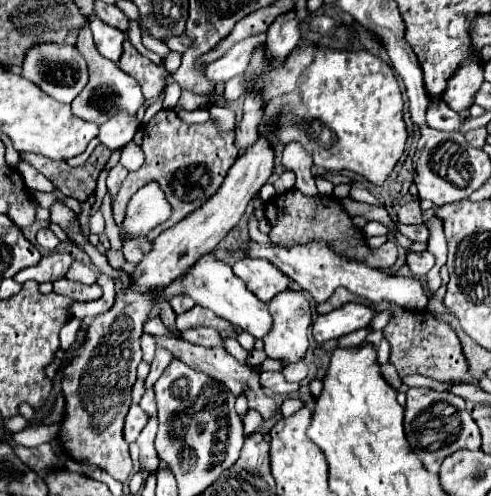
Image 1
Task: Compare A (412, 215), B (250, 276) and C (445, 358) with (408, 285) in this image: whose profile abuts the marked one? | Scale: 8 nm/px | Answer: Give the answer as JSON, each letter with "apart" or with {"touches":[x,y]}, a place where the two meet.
{"A":"apart","B":{"touches":[272,263]},"C":{"touches":[400,307]}}

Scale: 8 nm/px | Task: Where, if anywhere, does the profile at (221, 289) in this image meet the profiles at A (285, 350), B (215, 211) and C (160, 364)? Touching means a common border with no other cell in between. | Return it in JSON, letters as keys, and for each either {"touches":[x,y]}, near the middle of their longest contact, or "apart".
{"A":{"touches":[271,320]},"B":{"touches":[195,261]},"C":"apart"}

